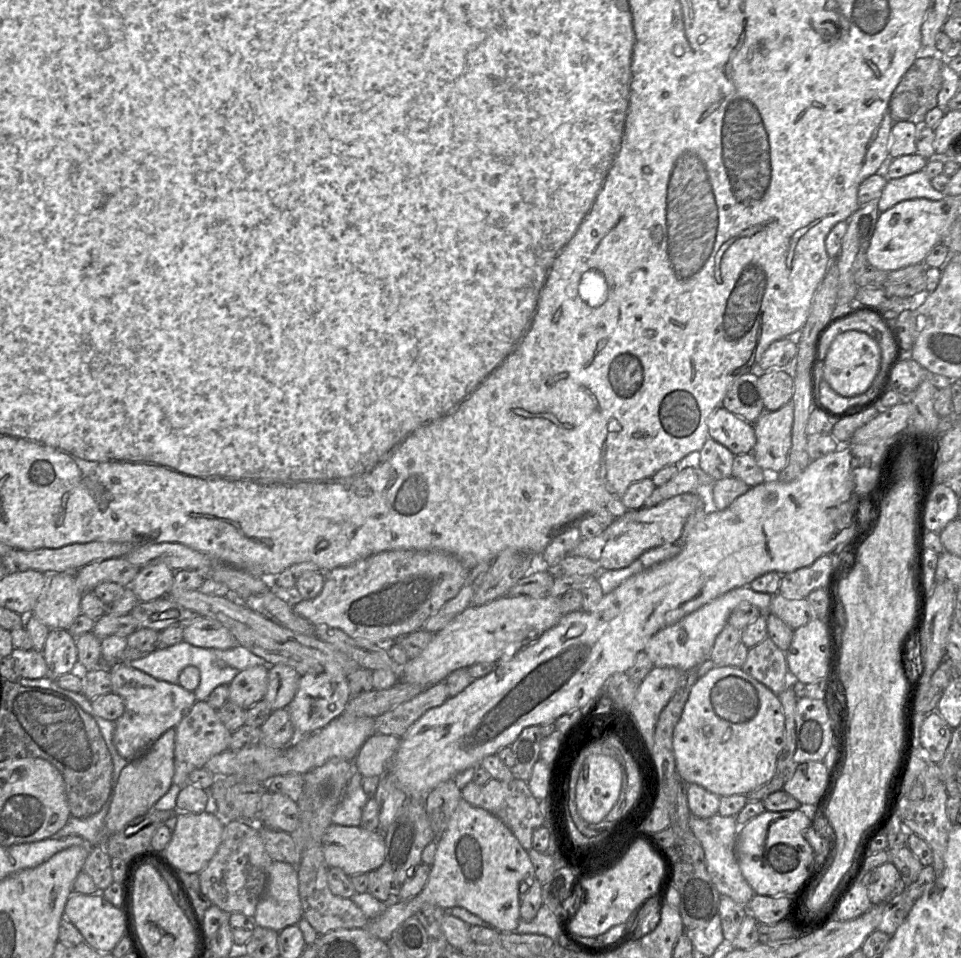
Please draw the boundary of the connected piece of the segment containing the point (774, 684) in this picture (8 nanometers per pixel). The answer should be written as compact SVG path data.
M769 637L749 649L741 669L776 695L784 691L790 683L785 652Z

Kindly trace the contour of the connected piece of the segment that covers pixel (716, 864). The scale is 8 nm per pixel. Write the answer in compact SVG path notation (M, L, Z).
M690 812L689 828L704 850L707 871L719 894L728 896L741 905L747 905L755 893L743 877L736 858L736 835L739 827L735 816L716 814L709 818L699 818Z

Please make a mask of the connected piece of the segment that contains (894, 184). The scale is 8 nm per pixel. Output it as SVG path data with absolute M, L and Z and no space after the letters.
M924 170L894 179L888 179L878 202L879 213L885 212L899 202L916 198L933 201L945 195L936 190Z

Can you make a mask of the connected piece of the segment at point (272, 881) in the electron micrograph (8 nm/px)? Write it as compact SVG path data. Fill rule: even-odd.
M272 862L268 872L265 891L259 899L253 917L256 926L280 932L288 926L297 925L303 918L297 870L298 867L294 867L285 862Z

